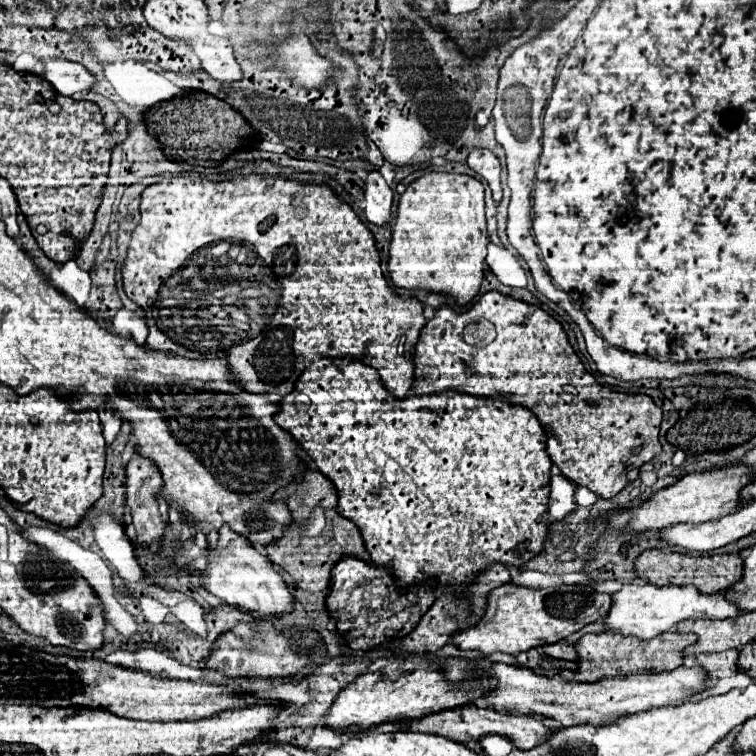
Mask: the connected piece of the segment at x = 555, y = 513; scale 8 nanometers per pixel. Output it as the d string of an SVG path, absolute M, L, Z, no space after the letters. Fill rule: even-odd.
M556 472L550 476L550 488L552 490L550 490L550 502L548 502L548 520L556 522L576 508L574 484L566 480L566 476Z

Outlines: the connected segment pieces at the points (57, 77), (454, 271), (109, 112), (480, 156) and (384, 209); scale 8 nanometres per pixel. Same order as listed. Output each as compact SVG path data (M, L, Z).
M46 60L42 78L52 84L52 88L62 96L72 96L82 90L90 90L96 84L96 76L88 72L82 64L70 60Z
M426 172L410 182L400 194L398 214L392 226L388 272L400 288L424 288L444 292L456 298L458 304L468 304L480 290L486 258L486 216L484 216L484 186L478 178L458 172Z
M88 92L84 98L86 98L86 100L92 100L92 102L96 102L96 104L100 106L102 116L104 116L104 124L106 124L106 130L114 130L116 120L120 118L120 112L118 112L116 104L114 104L112 100L104 98L102 94L96 94L96 92Z
M472 150L466 164L488 182L494 200L500 202L502 186L500 186L500 160L498 160L498 156L492 154L490 150Z
M372 168L366 172L364 178L364 216L368 222L384 226L390 222L394 192L382 178L380 170Z

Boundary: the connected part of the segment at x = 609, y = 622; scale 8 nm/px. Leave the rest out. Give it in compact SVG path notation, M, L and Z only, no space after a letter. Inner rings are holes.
M624 584L622 590L612 594L612 606L602 618L602 624L622 636L636 636L642 640L654 638L662 632L672 630L678 622L688 618L734 618L738 614L736 606L728 600L722 600L722 594L700 594L694 586L638 586Z

